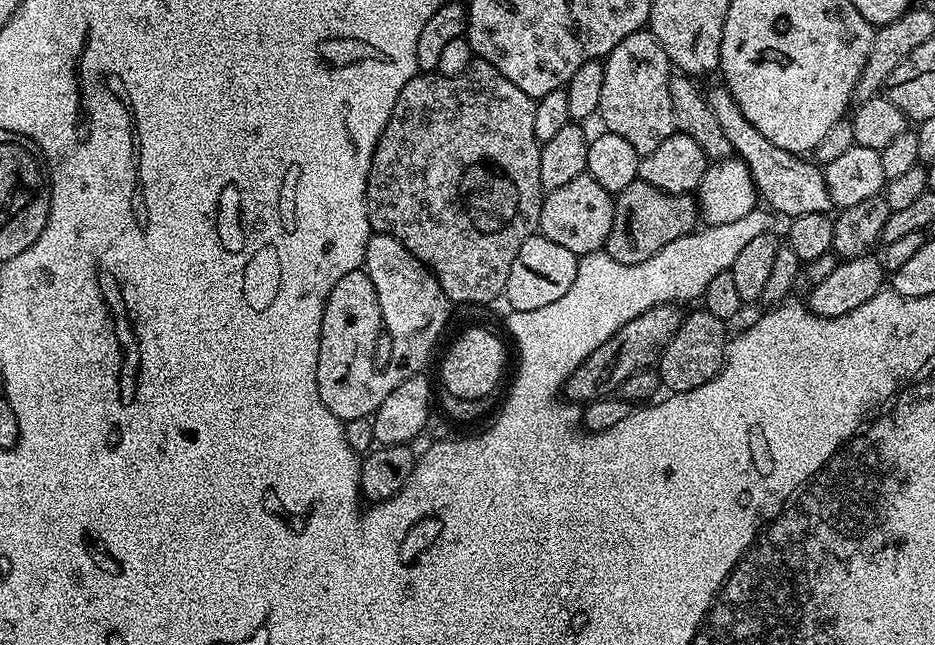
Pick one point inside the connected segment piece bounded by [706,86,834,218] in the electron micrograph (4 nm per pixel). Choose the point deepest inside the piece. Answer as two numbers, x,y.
790,184

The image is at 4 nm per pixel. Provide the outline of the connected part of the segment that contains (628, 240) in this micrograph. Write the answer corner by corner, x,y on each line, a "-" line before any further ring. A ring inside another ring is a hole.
637,178
626,190
615,193
614,222
610,222
606,251
610,258
623,264
646,262
662,246
670,246
670,242
689,236
697,228
698,205
691,195
666,194

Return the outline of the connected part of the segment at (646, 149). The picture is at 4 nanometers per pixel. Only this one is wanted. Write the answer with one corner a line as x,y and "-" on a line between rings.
641,30
622,38
603,61
602,102
598,120
607,131
626,138
640,157
650,154
676,131
674,106
670,106
670,78
674,69
668,63
666,50
651,30

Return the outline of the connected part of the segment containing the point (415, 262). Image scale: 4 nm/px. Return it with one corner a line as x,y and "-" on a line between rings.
378,232
369,236
362,268
368,273
370,282
374,282
378,306
384,319
382,328
390,334
391,339
389,365
382,369
374,381
375,391
378,390
377,393
383,397
406,378
425,371
424,363
431,358
432,347
439,342
448,324
450,301
436,281
436,275
390,234

